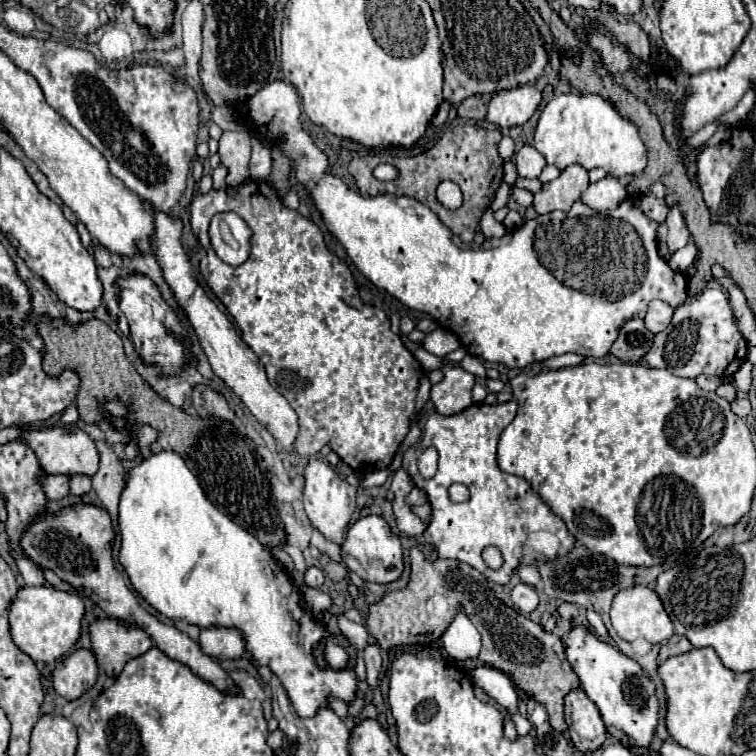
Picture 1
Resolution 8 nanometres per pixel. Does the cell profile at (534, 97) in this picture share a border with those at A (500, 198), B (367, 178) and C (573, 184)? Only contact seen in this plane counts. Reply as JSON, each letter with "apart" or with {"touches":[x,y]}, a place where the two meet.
{"A":"apart","B":{"touches":[497,127]},"C":"apart"}

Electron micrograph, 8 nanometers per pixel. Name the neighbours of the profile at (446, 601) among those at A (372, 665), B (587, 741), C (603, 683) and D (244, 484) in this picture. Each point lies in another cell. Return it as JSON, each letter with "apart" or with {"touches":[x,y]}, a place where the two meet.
{"A":{"touches":[377,645]},"B":{"touches":[563,707]},"C":{"touches":[569,662]},"D":"apart"}

